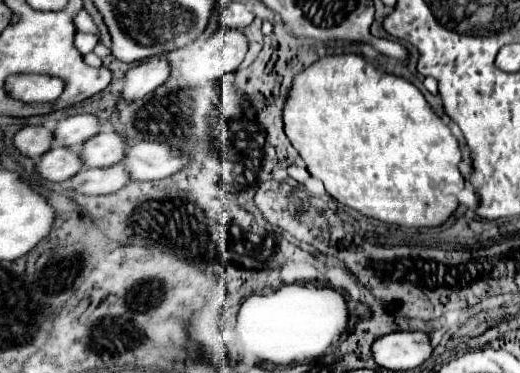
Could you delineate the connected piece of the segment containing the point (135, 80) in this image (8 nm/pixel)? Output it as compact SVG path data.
M161 57L149 59L149 63L141 63L127 71L121 95L125 101L143 99L143 95L155 91L169 77L169 63Z

